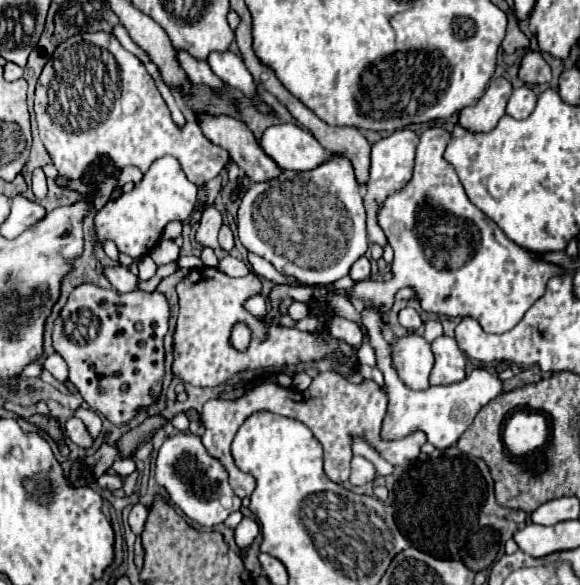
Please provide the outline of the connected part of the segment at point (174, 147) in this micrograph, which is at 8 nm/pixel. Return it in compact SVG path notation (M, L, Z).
M103 31L79 33L55 49L37 81L35 117L39 123L41 141L45 143L59 177L79 179L99 155L111 157L117 165L135 165L141 171L147 171L155 159L173 155L179 159L187 179L201 185L217 177L229 161L229 153L223 147L213 145L197 123L187 123L183 129L173 123L169 107L165 105L145 65L133 53L123 49L115 35Z

